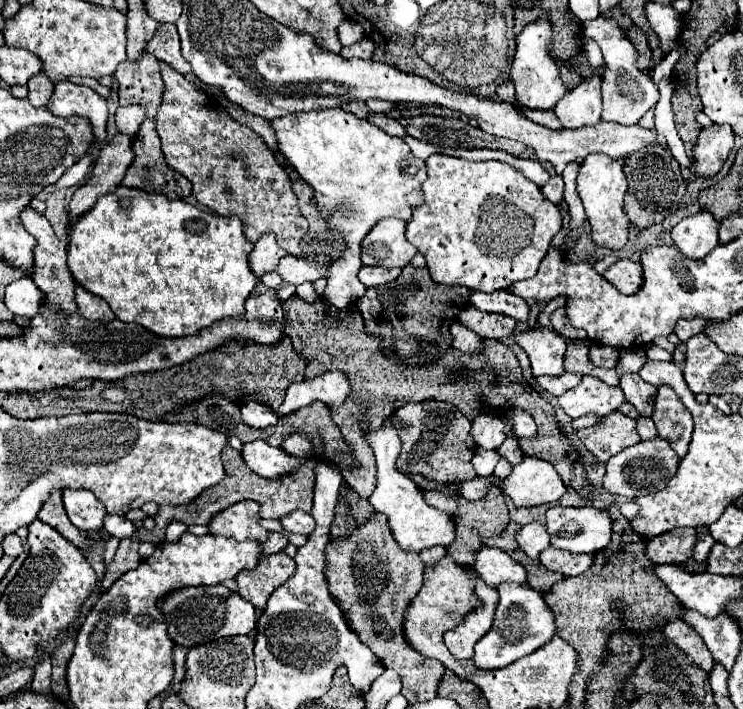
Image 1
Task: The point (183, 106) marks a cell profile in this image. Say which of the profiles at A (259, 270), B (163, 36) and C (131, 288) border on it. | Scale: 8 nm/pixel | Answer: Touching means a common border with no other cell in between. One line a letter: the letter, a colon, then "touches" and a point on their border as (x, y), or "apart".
A: touches (275, 240)
B: touches (170, 66)
C: touches (241, 225)

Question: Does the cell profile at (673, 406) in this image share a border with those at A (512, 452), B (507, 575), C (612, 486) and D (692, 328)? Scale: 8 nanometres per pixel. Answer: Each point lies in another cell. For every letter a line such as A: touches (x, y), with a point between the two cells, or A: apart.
A: apart
B: apart
C: touches (669, 445)
D: apart

